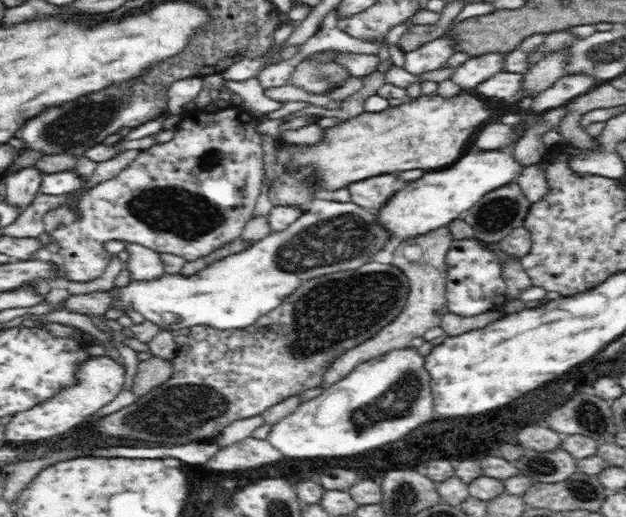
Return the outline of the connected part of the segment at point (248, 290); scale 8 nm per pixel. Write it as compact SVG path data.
M312 200L309 209L300 218L296 219L280 232L273 232L252 243L246 250L231 254L208 268L198 271L192 276L181 273L162 274L154 280L132 279L125 286L114 286L108 290L110 293L110 308L118 312L139 312L146 321L150 321L160 330L176 333L182 328L196 325L206 325L218 329L221 333L250 326L270 310L276 309L279 304L294 293L302 282L330 274L340 270L354 270L374 260L377 250L382 250L389 242L388 233L384 227L374 222L375 209L366 209L352 202L334 202L326 200Z

